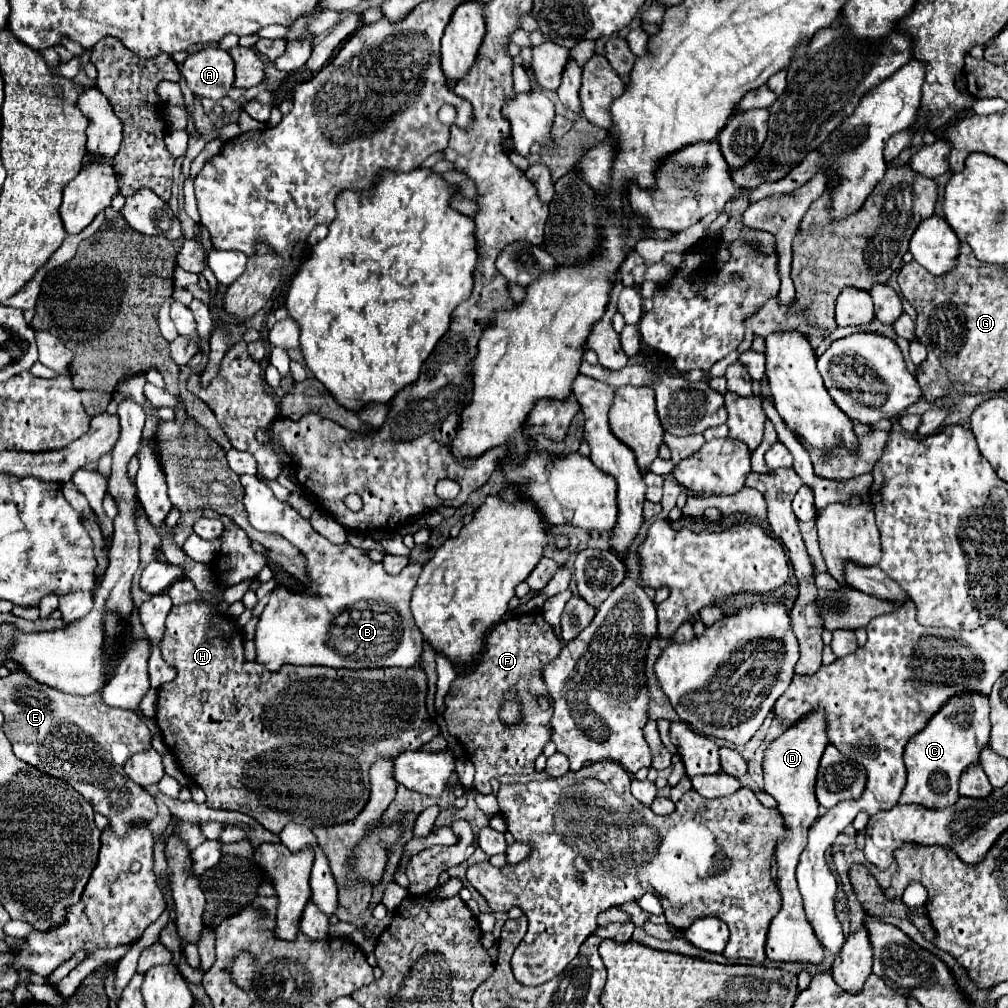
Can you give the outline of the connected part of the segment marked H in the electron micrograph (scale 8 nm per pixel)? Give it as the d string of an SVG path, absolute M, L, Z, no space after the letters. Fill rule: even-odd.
M196 602L180 604L170 610L160 648L162 648L162 658L170 666L176 668L176 678L168 684L162 684L158 690L156 724L162 732L164 744L176 756L182 772L206 792L208 808L236 810L236 812L248 814L274 834L278 834L288 822L296 822L296 824L304 824L312 828L312 826L334 826L334 824L352 820L368 802L368 796L370 796L368 770L378 758L394 758L396 754L406 752L406 750L420 750L424 744L428 744L428 740L440 734L440 728L430 720L426 712L426 674L422 668L336 670L336 668L324 668L324 666L284 666L284 670L276 674L268 674L268 670L260 670L256 662L244 662L244 638L242 638L242 632L234 626L234 620L220 616L216 606L196 604ZM266 678L268 678L268 684L258 688L258 682Z

